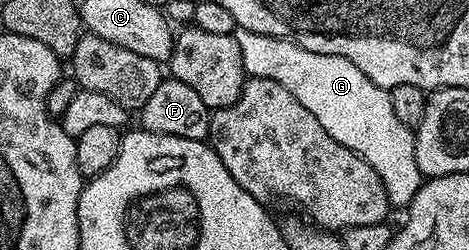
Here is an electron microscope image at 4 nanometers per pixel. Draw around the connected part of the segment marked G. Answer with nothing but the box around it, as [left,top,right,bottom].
[232,28,424,206]

